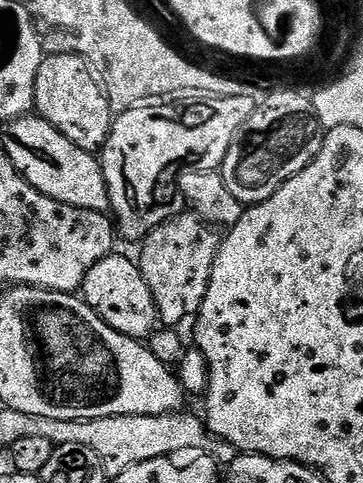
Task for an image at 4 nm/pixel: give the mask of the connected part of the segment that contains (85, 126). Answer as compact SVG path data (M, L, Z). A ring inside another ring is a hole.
M78 55L45 57L34 81L34 111L41 119L54 125L62 137L74 141L74 145L82 149L96 153L103 148L112 131L114 112L101 80L95 79L91 70L93 68Z

